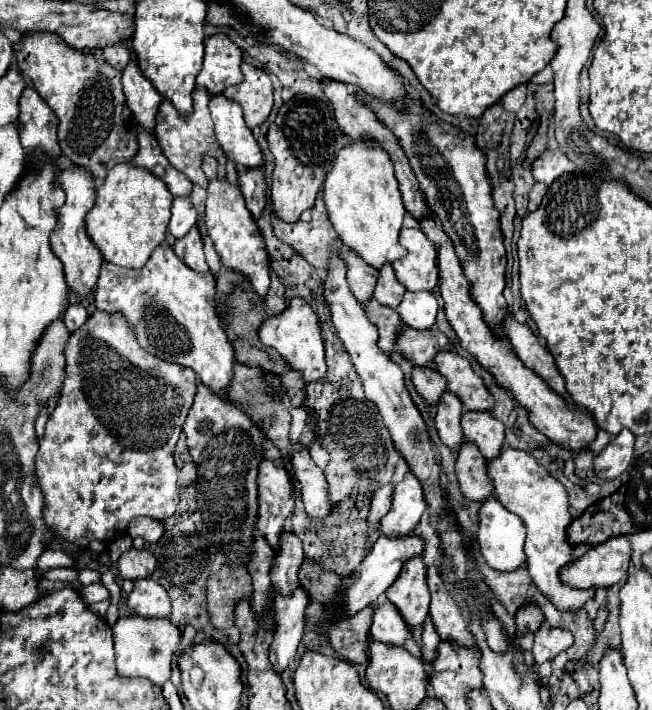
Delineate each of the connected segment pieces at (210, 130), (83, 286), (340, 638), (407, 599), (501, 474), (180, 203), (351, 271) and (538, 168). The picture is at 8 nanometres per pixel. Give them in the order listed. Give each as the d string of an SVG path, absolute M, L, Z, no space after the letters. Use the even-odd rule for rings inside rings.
M204 89L194 91L194 113L188 119L180 117L180 113L172 107L172 103L168 103L164 99L160 105L158 117L156 117L156 141L160 143L164 155L172 163L172 167L182 171L194 185L206 187L206 177L202 171L202 159L206 155L216 157L216 161L220 163L220 175L222 175L222 179L226 179L226 155L224 155L224 151L220 151L220 145L216 143L216 137L214 137L214 123L210 119L210 111L208 111L208 91L204 91Z
M70 167L70 169L64 169L58 173L56 185L60 185L62 191L66 193L66 203L62 207L56 207L58 223L50 235L50 245L52 245L54 255L64 265L64 275L66 275L68 287L76 295L88 295L96 287L96 279L98 279L100 267L104 263L100 249L92 243L92 239L88 237L88 231L86 231L86 213L94 207L94 199L96 199L94 179L92 179L90 171L86 171L84 167Z
M366 607L350 619L338 619L332 623L328 631L328 639L340 659L350 661L352 665L368 663L366 645L370 641L368 627L372 623L372 611L374 611L372 607Z
M422 557L412 559L412 563L402 567L398 579L386 591L386 597L396 605L408 627L422 625L428 615L430 591L426 585L424 567Z
M508 445L502 447L502 453L498 459L488 461L488 475L494 481L494 493L496 499L514 515L518 515L526 529L526 557L528 557L528 571L532 575L532 581L538 585L540 593L554 603L558 611L580 611L590 599L594 599L596 589L574 589L560 581L560 571L570 565L574 555L574 545L568 543L566 529L572 523L570 515L570 503L568 493L562 483L558 483L532 455L526 451L512 449Z
M174 199L168 231L174 239L182 239L196 225L196 209L190 199Z
M348 143L338 155L324 181L324 203L330 221L340 235L342 243L350 249L342 249L344 259L348 259L348 285L354 297L366 305L374 297L374 287L378 281L378 271L384 263L394 263L406 255L400 245L400 227L404 221L402 195L392 171L392 161L380 147L364 147L364 143Z
M544 151L532 163L534 179L536 181L544 181L546 185L552 185L562 173L572 171L572 169L574 169L574 165L570 163L570 159L562 151Z

